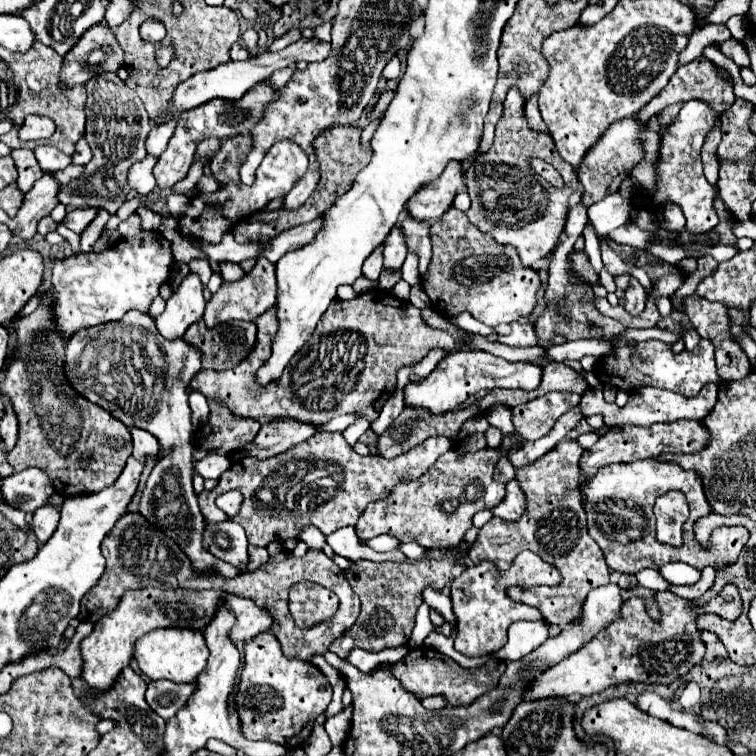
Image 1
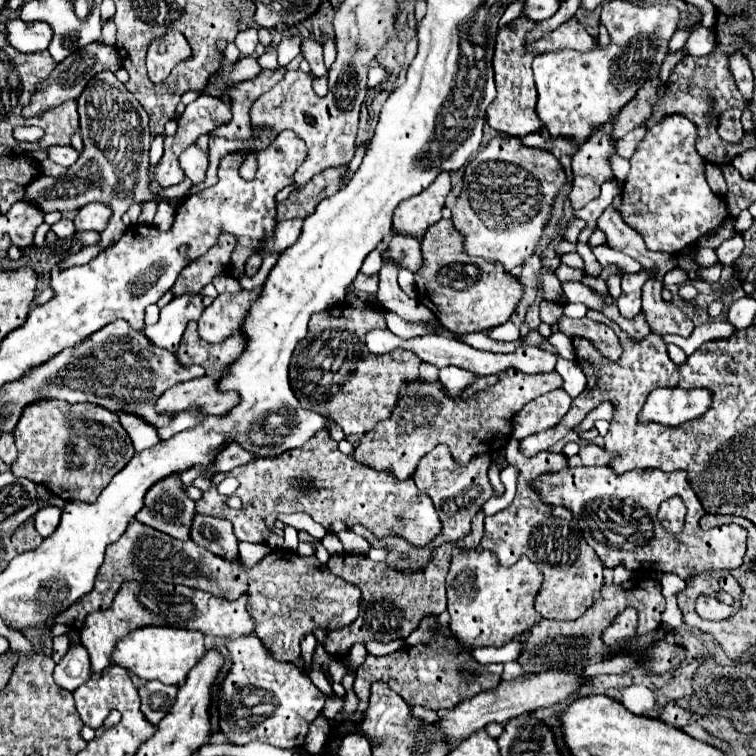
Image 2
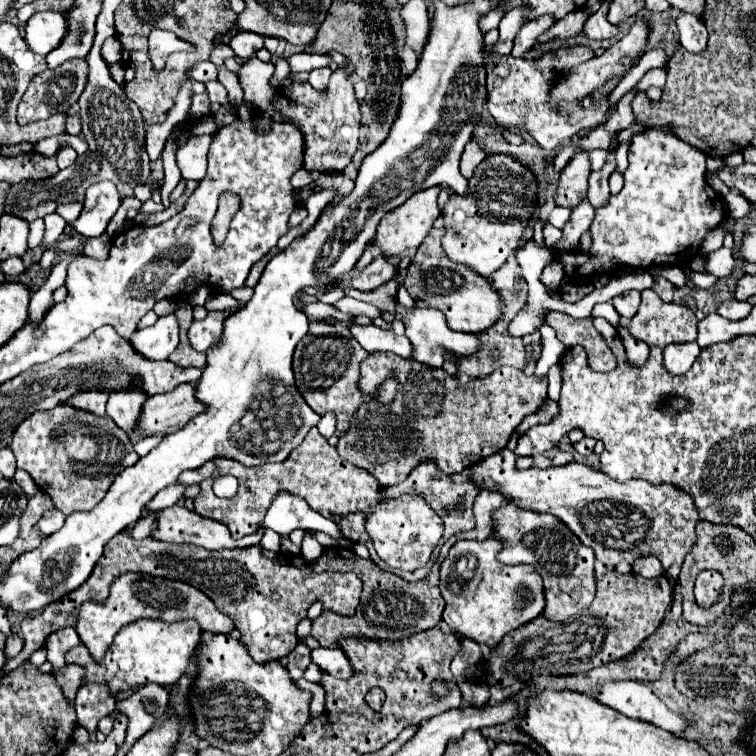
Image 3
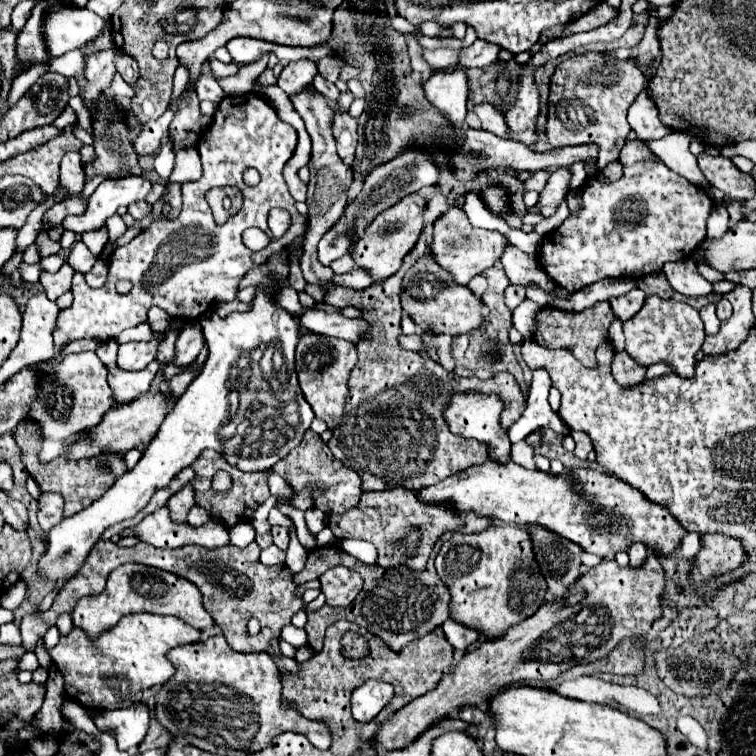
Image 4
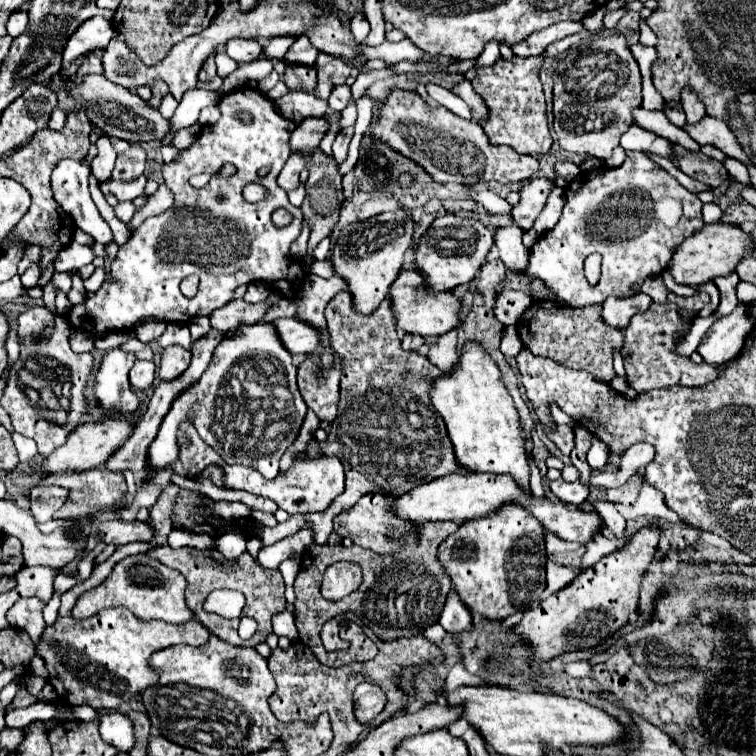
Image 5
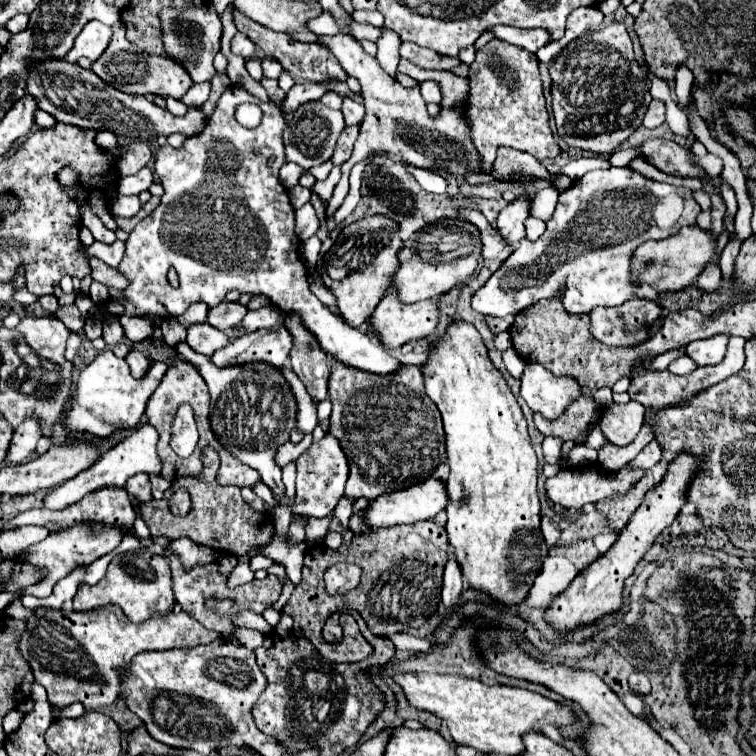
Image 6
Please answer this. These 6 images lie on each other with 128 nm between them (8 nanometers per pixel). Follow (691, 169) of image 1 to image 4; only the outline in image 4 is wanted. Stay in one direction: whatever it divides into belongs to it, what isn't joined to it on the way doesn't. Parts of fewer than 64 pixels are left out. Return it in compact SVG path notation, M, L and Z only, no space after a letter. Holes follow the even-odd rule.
M630 140L628 144L624 144L622 154L620 154L620 162L622 162L622 166L624 166L624 174L622 174L622 178L620 178L618 182L614 182L614 184L602 184L602 182L596 182L596 180L586 180L584 186L582 186L582 210L580 210L580 214L578 214L578 216L572 216L572 214L570 214L558 230L554 230L554 232L550 232L550 234L546 234L546 236L542 238L542 254L540 254L542 268L546 270L546 274L548 274L558 286L562 286L562 288L566 288L566 290L570 290L570 292L582 290L582 288L586 288L586 286L590 286L590 284L594 284L594 282L598 282L598 280L604 280L604 278L642 278L642 276L648 276L648 274L652 274L652 272L660 272L666 262L678 262L678 260L690 258L690 256L694 254L694 250L704 242L704 236L706 236L706 222L708 222L710 212L712 212L712 208L714 208L714 200L712 200L702 188L694 186L694 184L688 182L686 178L682 178L682 176L678 176L676 172L672 172L662 160L658 160L658 156L656 156L656 154L646 146L646 142L642 142L642 140Z

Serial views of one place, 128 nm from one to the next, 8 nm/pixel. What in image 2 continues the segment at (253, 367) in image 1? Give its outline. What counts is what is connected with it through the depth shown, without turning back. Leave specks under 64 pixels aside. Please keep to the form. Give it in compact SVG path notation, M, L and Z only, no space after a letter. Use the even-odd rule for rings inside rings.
M350 304L316 314L310 322L304 346L296 350L296 362L290 366L290 386L302 408L322 416L332 416L346 436L366 434L378 422L386 420L394 406L400 384L418 378L422 360L406 348L396 348L388 354L372 354L366 348L366 332L372 328L386 328L384 310L370 304L358 310ZM200 376L166 390L164 396L160 396L160 400L156 402L156 408L160 408L160 412L172 412L176 416L190 406L198 406L202 412L222 416L238 404L240 394L234 390L222 392L220 378Z

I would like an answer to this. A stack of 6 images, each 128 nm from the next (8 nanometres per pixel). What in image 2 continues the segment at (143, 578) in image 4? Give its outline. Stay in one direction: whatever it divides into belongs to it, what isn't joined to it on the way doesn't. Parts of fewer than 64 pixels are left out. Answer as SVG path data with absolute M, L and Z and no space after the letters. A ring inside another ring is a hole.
M124 582L108 610L94 612L86 618L84 628L80 632L80 642L90 654L92 674L102 674L112 666L112 654L116 644L122 636L144 628L144 626L172 626L172 628L186 628L186 630L200 630L206 636L224 636L224 638L238 638L248 636L254 632L254 618L248 616L246 610L248 596L240 596L238 600L226 600L212 596L210 592L194 590L188 586L176 586L166 582Z

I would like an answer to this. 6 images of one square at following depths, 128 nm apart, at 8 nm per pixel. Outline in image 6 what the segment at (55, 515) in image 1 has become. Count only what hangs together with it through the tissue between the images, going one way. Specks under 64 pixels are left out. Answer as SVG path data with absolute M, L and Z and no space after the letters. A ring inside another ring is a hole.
M144 424L140 428L136 428L130 436L126 436L124 440L120 440L114 448L110 448L92 468L80 472L78 476L74 476L72 480L52 488L48 492L48 496L44 498L44 506L50 508L50 510L60 510L60 508L66 508L74 502L78 502L80 498L84 498L88 492L96 490L96 488L104 488L104 486L124 486L126 480L138 472L146 472L146 474L156 474L156 476L162 476L162 460L158 456L158 450L156 450L156 444L158 444L158 432L152 424Z

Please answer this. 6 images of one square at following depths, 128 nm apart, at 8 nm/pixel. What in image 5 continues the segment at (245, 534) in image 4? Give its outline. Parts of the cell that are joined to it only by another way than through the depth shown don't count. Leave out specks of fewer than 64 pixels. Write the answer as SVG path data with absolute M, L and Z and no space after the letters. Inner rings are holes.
M228 532L216 538L216 548L226 556L226 558L236 558L246 550L248 538L242 532Z

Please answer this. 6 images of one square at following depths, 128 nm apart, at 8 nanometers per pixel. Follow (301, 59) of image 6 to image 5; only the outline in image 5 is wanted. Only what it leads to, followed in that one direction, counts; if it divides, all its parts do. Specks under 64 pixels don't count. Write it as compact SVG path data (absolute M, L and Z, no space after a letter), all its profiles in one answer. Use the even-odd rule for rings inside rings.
M288 66L284 74L284 84L290 92L304 90L314 94L316 90L316 68L314 66Z

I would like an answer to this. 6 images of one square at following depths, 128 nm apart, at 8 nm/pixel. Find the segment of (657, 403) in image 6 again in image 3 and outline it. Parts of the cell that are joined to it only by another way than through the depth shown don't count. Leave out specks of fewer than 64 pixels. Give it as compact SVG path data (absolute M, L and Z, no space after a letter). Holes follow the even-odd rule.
M651 289L642 291L642 304L636 312L636 316L630 320L628 328L632 330L632 336L638 340L644 340L648 346L660 346L664 348L666 344L672 342L694 342L696 340L696 316L689 307L683 304L673 304L662 302L656 292Z

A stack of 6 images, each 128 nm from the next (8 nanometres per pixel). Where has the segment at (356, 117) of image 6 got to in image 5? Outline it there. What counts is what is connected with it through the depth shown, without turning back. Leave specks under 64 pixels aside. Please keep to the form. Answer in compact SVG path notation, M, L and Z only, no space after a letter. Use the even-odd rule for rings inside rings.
M346 84L336 86L328 98L332 112L342 112L348 106L348 102L350 102L350 86L346 86Z

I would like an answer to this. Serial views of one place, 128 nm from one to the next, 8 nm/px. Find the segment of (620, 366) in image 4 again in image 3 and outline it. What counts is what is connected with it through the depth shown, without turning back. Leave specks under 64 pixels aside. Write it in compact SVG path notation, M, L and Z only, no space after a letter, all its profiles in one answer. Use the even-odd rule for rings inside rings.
M624 324L618 326L618 334L620 334L622 342L624 342L624 348L626 348L626 354L628 354L630 364L636 364L636 366L644 364L644 360L648 358L648 352L650 352L648 346L646 346L644 342L636 340L636 338L628 332L628 328L626 328Z

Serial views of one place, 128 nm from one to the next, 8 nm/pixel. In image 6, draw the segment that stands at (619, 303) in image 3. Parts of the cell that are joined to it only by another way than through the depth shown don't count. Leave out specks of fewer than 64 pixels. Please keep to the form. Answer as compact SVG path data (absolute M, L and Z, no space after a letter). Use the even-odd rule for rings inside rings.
M628 300L616 308L594 308L590 312L592 336L604 344L636 346L642 344L648 334L648 324L662 314L662 308L650 300Z

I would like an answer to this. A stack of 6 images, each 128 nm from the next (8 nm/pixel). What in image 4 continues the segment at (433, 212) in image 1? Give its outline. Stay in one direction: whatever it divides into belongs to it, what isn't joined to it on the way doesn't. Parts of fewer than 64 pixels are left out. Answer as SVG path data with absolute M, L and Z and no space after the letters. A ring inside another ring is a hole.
M420 194L406 196L404 200L384 210L380 216L376 216L376 220L364 230L364 236L360 236L360 240L354 244L352 258L360 268L366 268L368 272L372 272L374 282L392 276L400 268L402 258L412 250L412 246L416 244L416 240L424 230L424 210L426 210L424 196Z

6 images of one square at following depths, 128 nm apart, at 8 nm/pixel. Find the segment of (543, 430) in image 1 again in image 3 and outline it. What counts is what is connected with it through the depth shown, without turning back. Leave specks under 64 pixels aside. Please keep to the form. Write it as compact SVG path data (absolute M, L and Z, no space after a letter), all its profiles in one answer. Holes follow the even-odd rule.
M546 398L546 400L542 402L540 410L528 414L528 416L520 422L520 426L518 426L518 434L522 436L522 434L526 434L532 426L538 426L538 424L550 424L550 422L556 418L556 414L558 414L558 402Z

